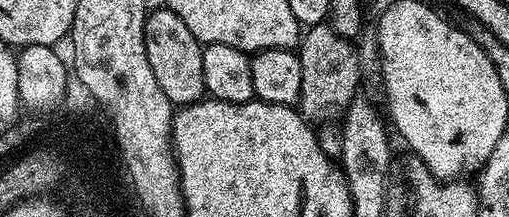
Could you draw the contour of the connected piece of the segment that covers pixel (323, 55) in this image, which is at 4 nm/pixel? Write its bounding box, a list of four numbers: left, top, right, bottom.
[296,22,363,125]

